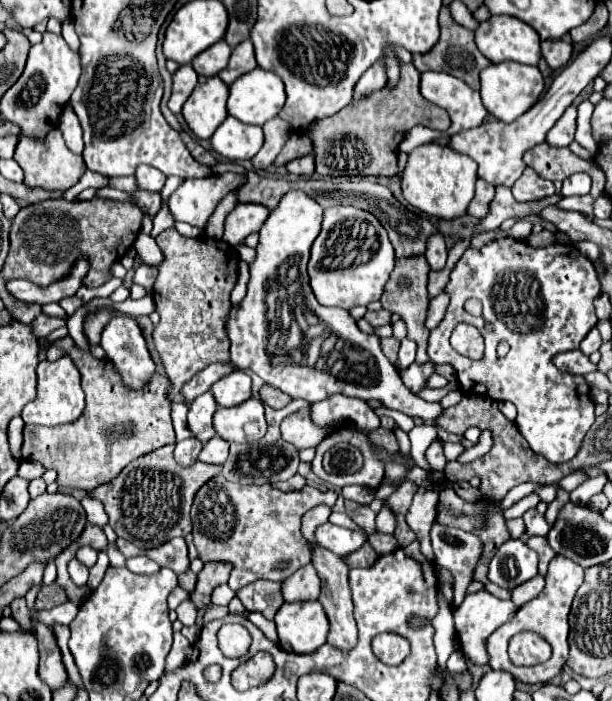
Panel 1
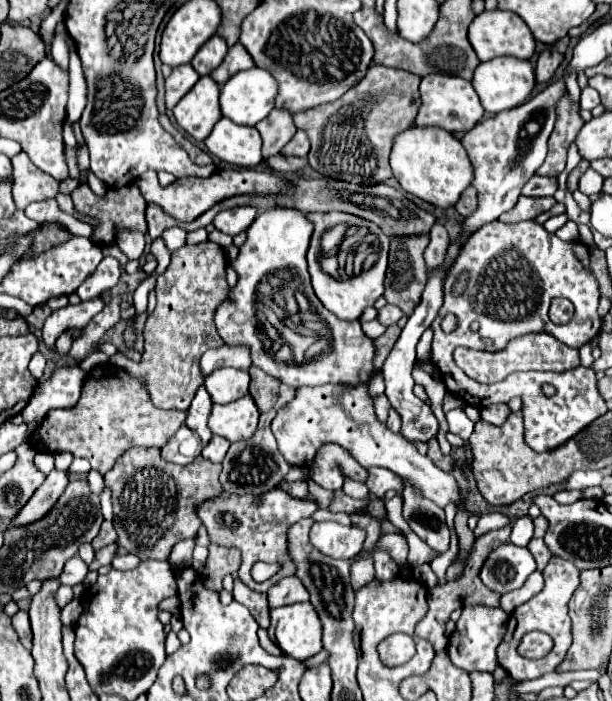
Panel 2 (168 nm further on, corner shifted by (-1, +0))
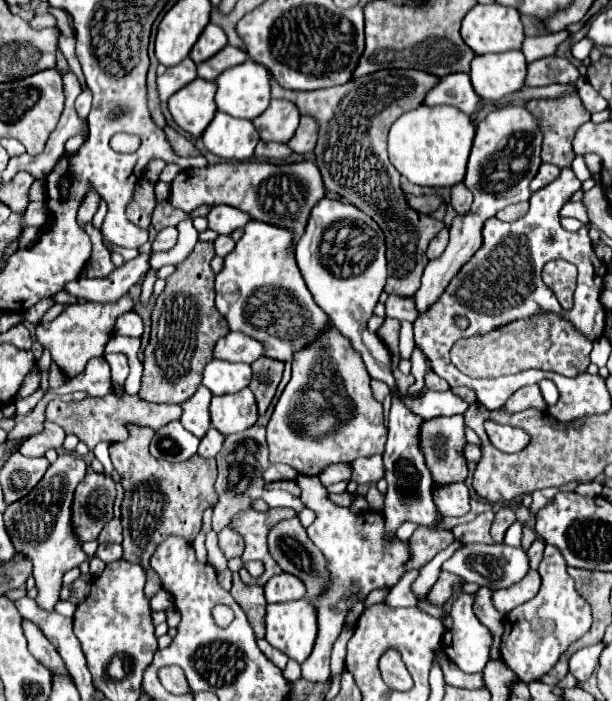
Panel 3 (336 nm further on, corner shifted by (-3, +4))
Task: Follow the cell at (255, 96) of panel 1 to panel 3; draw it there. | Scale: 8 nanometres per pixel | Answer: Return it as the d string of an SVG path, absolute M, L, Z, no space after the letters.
M254 61L226 69L216 79L218 111L240 119L254 119L270 103L268 71Z

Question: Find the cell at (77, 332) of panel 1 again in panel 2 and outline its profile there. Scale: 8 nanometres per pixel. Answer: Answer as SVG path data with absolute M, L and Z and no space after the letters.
M106 255L96 267L96 271L78 287L76 293L82 301L100 297L102 293L110 291L110 287L114 287L120 281L120 275L122 275L122 265L118 263L118 259Z

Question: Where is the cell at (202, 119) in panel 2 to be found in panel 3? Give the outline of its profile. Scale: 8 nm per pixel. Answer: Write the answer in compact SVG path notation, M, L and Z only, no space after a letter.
M194 79L184 89L168 99L168 109L180 129L192 137L200 137L216 113L214 103L216 83L206 79Z

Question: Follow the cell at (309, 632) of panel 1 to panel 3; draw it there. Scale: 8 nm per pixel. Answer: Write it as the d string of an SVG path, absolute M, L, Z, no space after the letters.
M304 599L266 605L264 639L298 663L312 653L316 629L316 609Z

